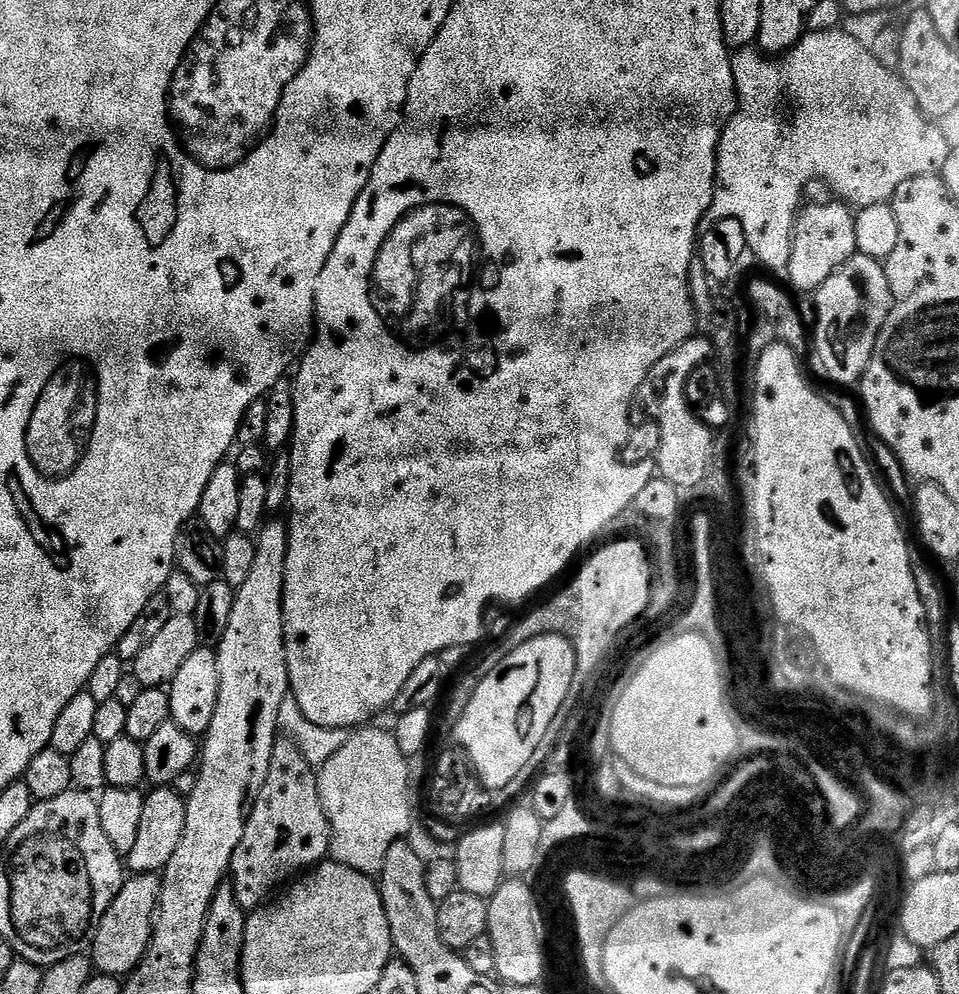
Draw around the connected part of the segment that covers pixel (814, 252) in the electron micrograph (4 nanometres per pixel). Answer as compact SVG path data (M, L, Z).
M828 198L825 204L805 203L796 213L796 225L792 231L792 245L790 246L790 262L786 269L786 277L792 283L796 292L816 291L854 255L856 250L856 235L854 226L856 217L849 205L836 198Z

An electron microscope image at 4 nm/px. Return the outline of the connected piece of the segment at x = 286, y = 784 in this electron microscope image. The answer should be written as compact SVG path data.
M281 735L270 753L270 774L250 810L242 842L234 850L230 882L238 902L245 910L264 907L279 884L287 885L305 870L327 861L331 851L332 823L322 806L317 769L303 756L298 742Z

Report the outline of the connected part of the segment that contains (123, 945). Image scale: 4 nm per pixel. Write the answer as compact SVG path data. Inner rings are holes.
M155 872L132 874L125 879L110 910L106 910L90 949L90 959L97 973L124 978L135 972L148 953L163 889L164 881Z

